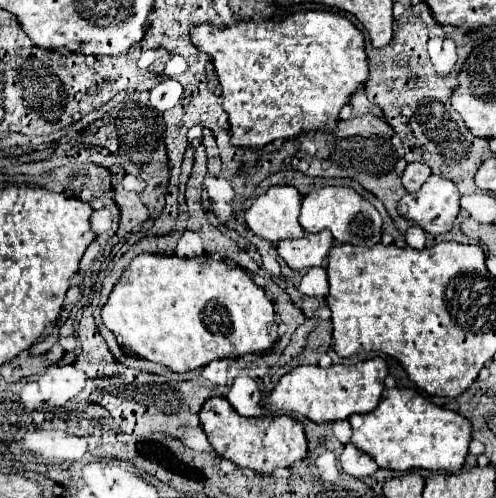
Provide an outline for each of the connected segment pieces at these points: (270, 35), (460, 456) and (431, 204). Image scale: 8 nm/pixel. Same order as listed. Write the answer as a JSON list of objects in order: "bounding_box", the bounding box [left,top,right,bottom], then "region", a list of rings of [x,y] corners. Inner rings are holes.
[{"bounding_box":[190,10,368,148],"region":[[[300,10],[282,20],[238,22],[226,28],[198,24],[190,30],[192,44],[210,54],[222,86],[220,104],[228,114],[234,146],[262,148],[278,138],[290,140],[310,130],[334,130],[338,112],[368,78],[362,32],[342,14],[328,10]]]},{"bounding_box":[348,388,470,472],"region":[[[390,388],[384,392],[380,404],[362,416],[348,418],[352,426],[352,444],[370,454],[380,468],[398,472],[428,468],[458,472],[468,454],[470,422],[448,408],[440,408],[426,400],[414,388]]]},{"bounding_box":[398,174,460,234],"region":[[[432,174],[420,190],[402,196],[398,212],[430,234],[444,234],[454,226],[460,210],[458,200],[460,194],[454,182]]]}]

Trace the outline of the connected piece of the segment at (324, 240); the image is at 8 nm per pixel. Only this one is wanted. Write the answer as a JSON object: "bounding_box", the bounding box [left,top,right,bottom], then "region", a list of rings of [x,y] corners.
{"bounding_box":[278,230,334,270],"region":[[[322,230],[316,234],[306,232],[298,240],[278,242],[278,254],[292,270],[322,266],[328,256],[328,250],[332,246],[332,240],[334,238],[332,238],[330,230]]]}

